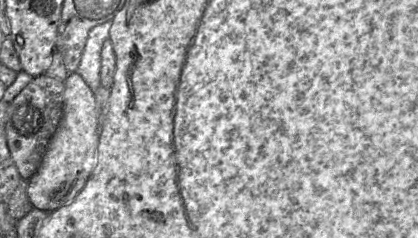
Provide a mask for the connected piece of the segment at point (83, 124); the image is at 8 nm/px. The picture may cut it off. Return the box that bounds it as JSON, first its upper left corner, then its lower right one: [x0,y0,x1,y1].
[27,73,100,212]

